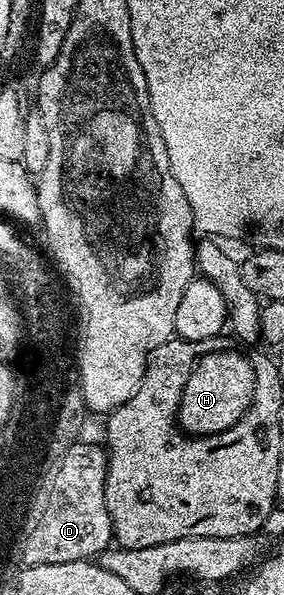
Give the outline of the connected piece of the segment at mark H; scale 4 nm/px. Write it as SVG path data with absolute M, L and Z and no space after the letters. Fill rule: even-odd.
M226 348L208 353L196 361L178 405L179 429L191 437L206 437L226 431L251 406L255 395L255 370L249 357Z

